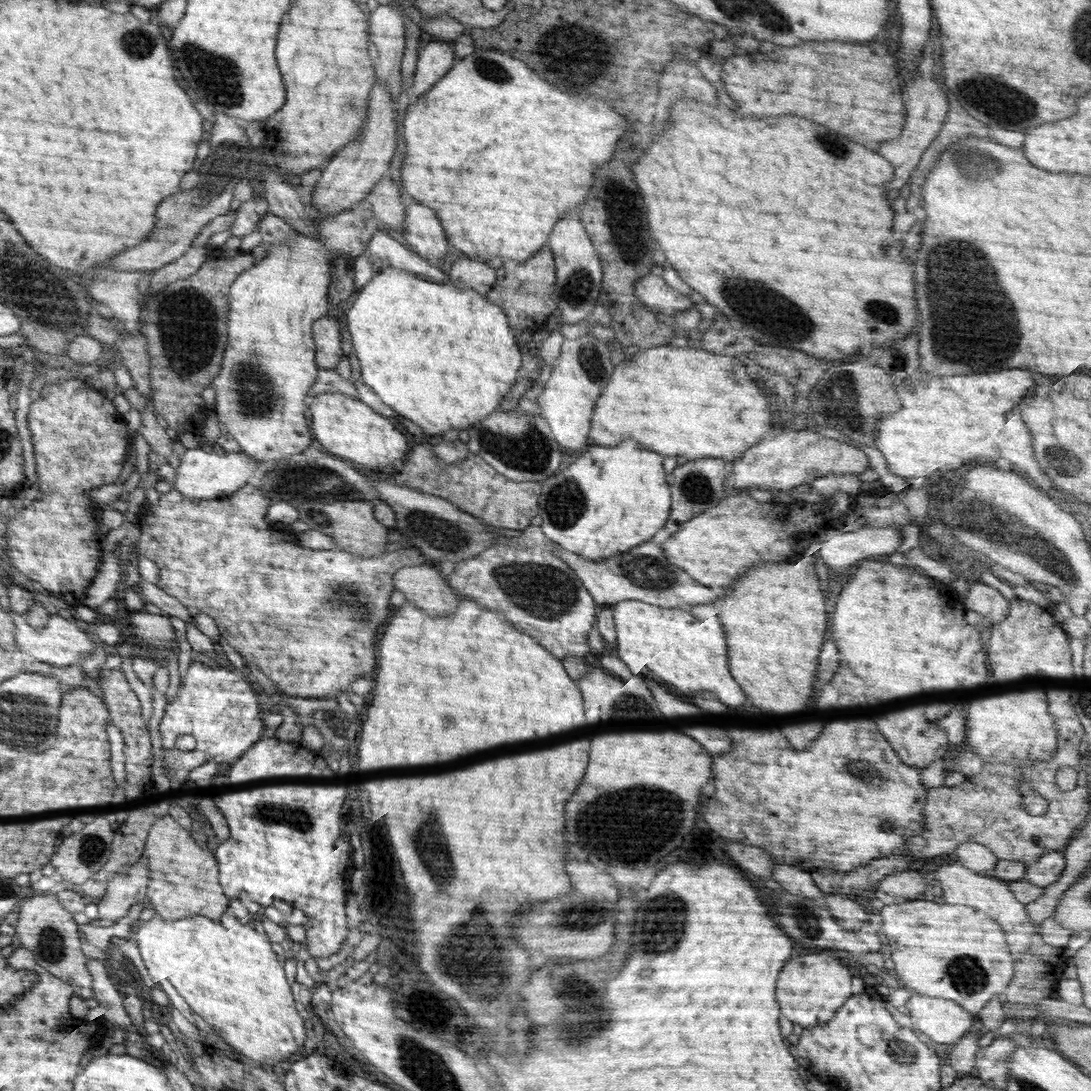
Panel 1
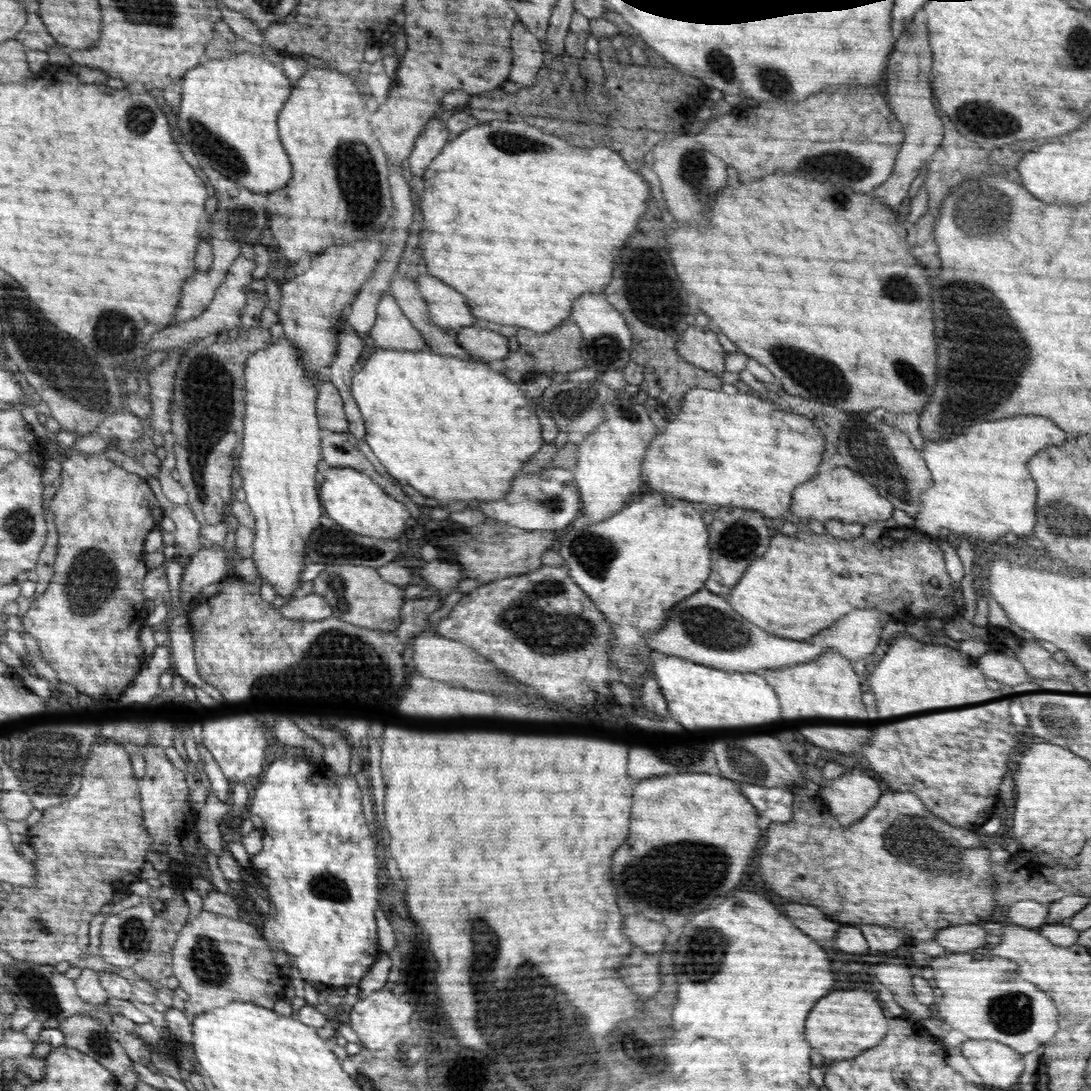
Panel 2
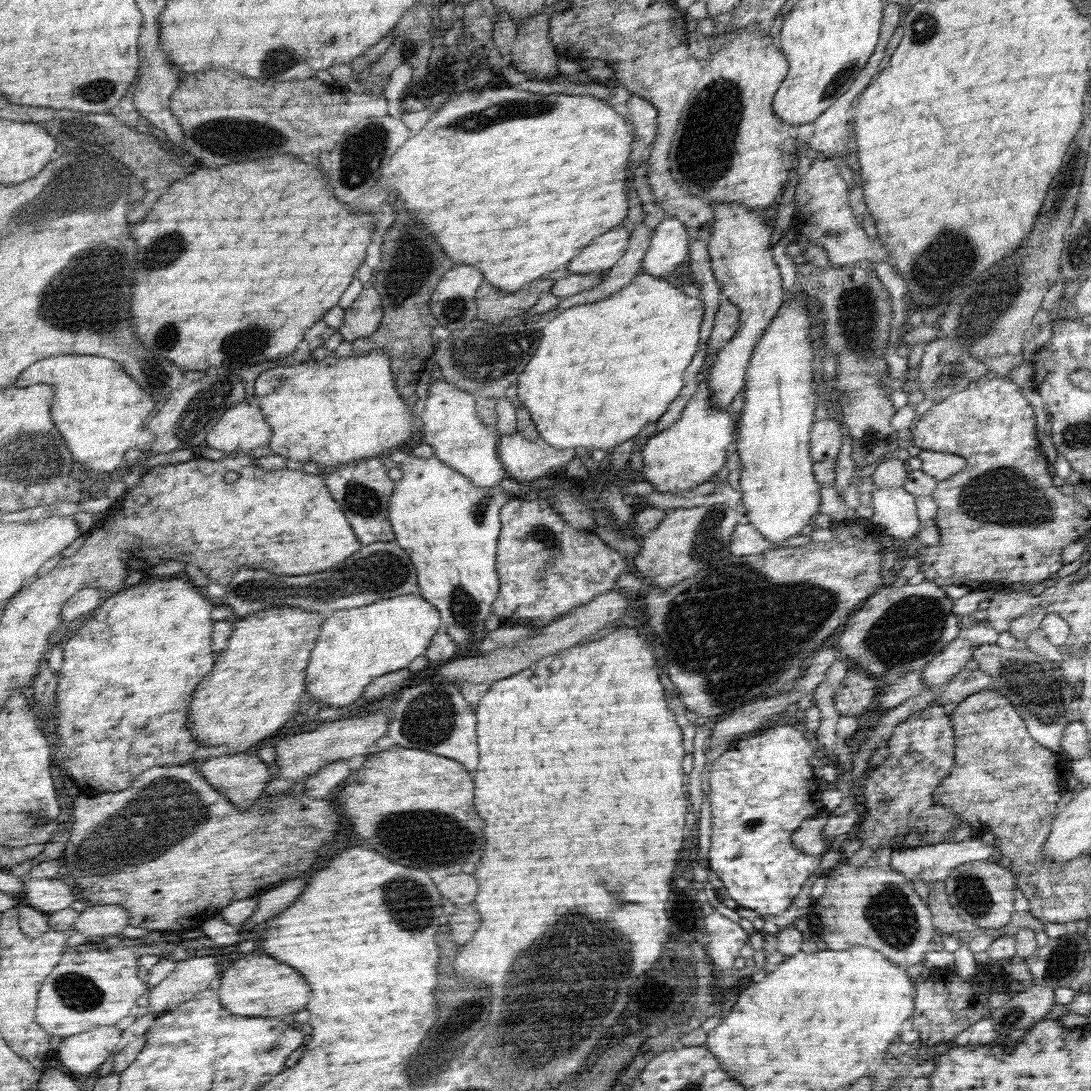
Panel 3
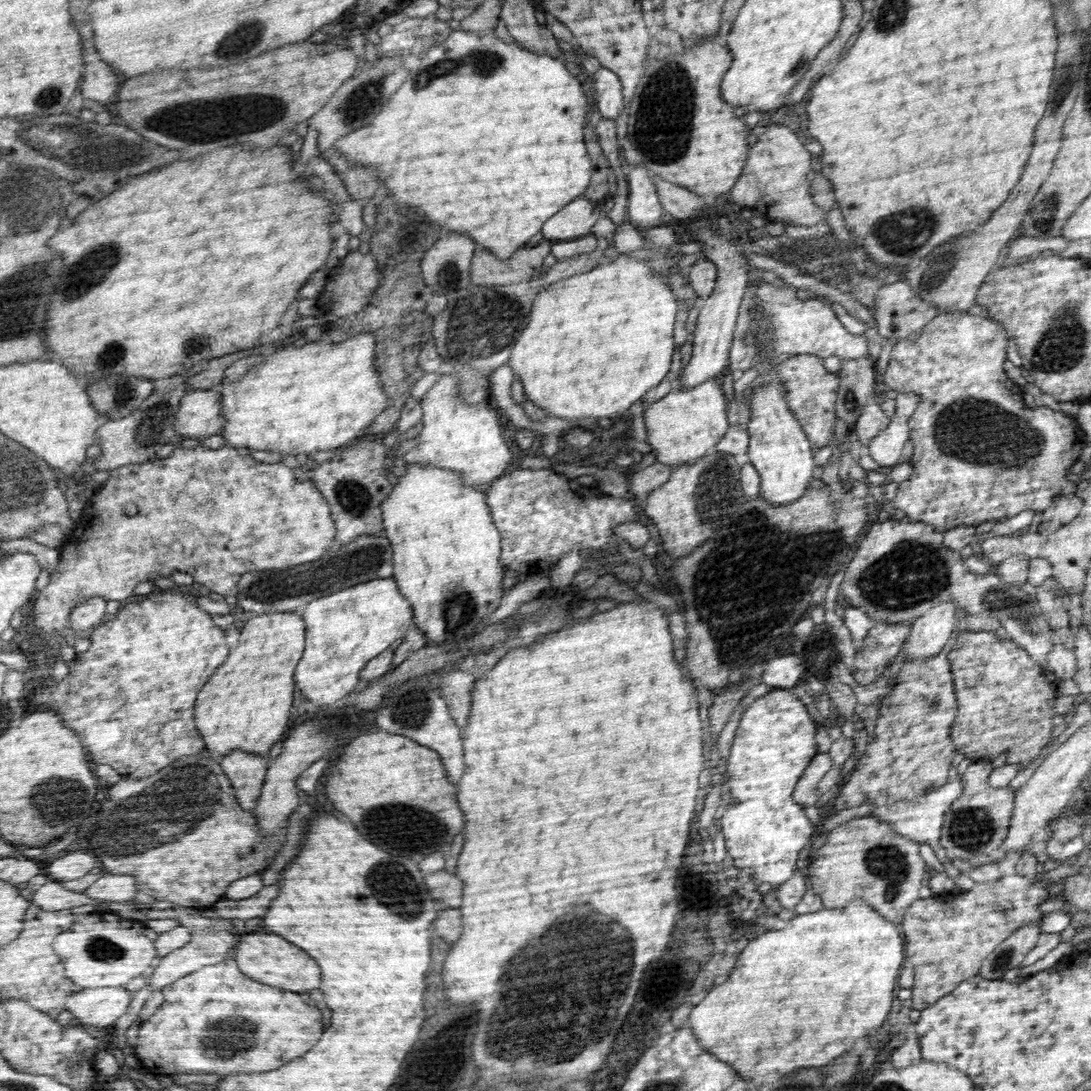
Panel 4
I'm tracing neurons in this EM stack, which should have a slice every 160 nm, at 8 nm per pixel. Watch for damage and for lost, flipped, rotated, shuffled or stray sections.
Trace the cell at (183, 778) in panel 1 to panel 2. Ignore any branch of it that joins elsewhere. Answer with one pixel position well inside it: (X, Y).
(238, 745)

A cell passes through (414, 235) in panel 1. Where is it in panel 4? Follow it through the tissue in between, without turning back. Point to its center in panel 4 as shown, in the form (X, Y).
(577, 219)

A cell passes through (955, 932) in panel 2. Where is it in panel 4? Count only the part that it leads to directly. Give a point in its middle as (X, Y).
(109, 888)

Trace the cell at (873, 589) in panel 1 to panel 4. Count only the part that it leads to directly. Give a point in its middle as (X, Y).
(146, 670)

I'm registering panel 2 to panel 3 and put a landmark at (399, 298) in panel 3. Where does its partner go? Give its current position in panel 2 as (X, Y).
(673, 342)

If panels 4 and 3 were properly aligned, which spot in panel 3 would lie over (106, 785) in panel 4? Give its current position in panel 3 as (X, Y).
(67, 805)

